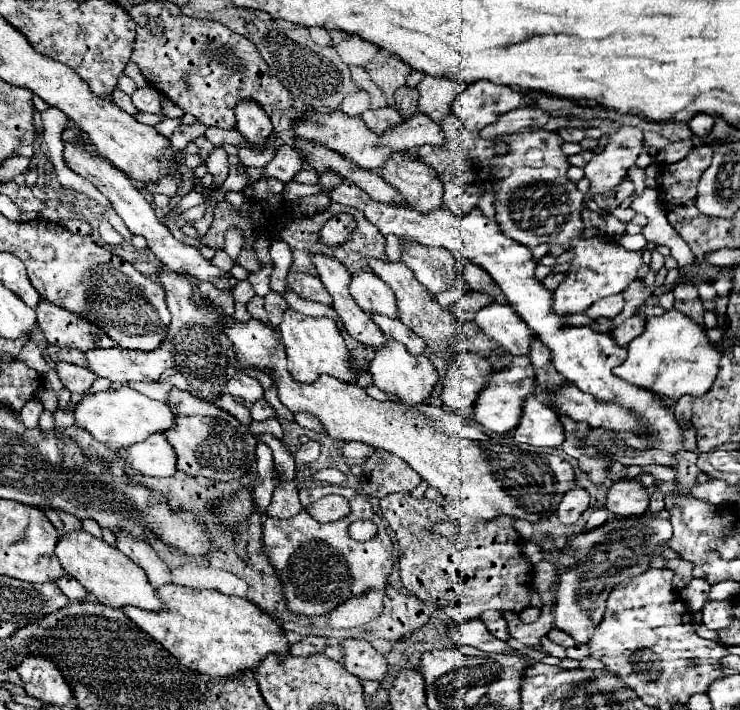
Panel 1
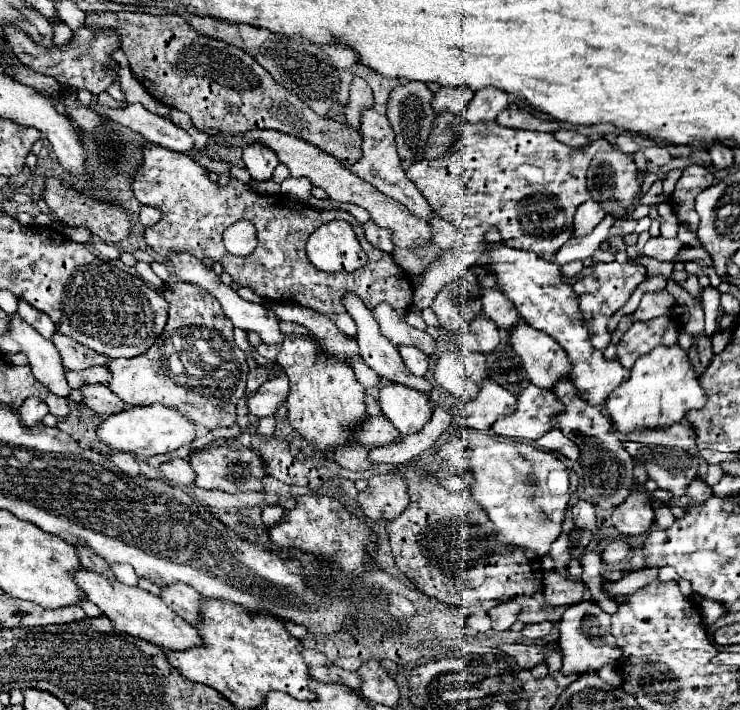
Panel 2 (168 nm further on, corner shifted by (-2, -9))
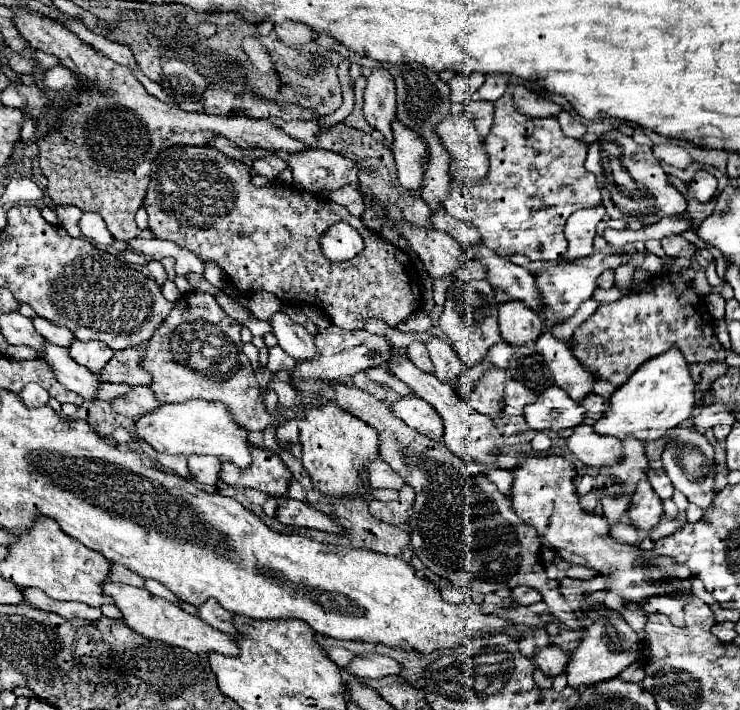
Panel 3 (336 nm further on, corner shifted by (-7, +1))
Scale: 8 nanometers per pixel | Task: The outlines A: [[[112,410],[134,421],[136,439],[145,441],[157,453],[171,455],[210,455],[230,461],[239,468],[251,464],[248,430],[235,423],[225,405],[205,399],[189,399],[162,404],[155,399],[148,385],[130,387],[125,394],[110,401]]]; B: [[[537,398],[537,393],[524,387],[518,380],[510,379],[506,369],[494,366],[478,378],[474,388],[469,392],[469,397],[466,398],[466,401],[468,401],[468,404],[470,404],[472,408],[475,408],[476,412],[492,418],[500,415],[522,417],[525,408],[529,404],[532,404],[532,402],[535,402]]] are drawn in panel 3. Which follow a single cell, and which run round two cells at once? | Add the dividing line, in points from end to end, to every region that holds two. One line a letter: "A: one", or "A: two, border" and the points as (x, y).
A: two, border (162, 404), (152, 411), (143, 413), (134, 421)
B: two, border (509, 378), (503, 384), (502, 407), (500, 409), (502, 414)

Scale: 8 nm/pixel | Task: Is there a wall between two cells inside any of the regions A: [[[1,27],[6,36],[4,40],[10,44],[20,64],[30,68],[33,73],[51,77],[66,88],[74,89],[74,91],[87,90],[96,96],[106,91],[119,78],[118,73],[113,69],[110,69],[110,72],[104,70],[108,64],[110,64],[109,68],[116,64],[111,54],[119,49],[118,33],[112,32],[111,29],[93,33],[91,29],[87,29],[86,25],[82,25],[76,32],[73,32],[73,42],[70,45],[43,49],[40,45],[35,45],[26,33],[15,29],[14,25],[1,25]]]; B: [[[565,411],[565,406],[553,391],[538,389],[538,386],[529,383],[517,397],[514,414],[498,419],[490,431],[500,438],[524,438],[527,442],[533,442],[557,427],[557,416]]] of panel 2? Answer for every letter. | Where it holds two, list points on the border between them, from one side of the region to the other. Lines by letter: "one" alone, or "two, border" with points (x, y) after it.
A: one
B: one

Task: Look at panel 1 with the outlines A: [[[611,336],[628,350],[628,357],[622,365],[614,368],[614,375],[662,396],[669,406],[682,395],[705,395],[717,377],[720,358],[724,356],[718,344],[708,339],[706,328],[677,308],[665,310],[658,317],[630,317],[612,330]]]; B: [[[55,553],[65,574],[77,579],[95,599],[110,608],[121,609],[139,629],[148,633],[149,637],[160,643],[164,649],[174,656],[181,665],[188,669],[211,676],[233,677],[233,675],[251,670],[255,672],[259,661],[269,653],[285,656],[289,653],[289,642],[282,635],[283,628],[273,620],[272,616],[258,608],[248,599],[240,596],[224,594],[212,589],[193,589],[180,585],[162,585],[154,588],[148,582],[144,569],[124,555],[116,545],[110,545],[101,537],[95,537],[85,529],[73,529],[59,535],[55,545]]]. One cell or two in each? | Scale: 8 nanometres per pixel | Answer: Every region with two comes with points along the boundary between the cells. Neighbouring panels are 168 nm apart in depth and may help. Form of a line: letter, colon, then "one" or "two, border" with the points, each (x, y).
A: two, border (645, 318), (643, 329), (627, 346)
B: two, border (155, 588), (154, 592), (161, 601), (163, 608), (150, 611), (129, 604), (120, 608)

